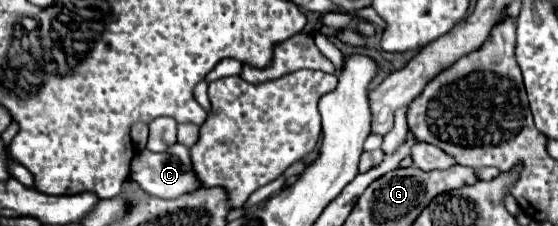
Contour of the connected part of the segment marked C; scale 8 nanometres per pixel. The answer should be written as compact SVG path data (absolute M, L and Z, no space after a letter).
M175 144L173 148L169 148L167 152L161 152L161 154L143 150L143 156L137 156L135 164L131 164L131 178L137 180L147 194L157 196L157 198L165 198L165 200L179 198L179 196L203 186L201 180L195 176L195 170L191 168L189 150L185 150L183 144Z

